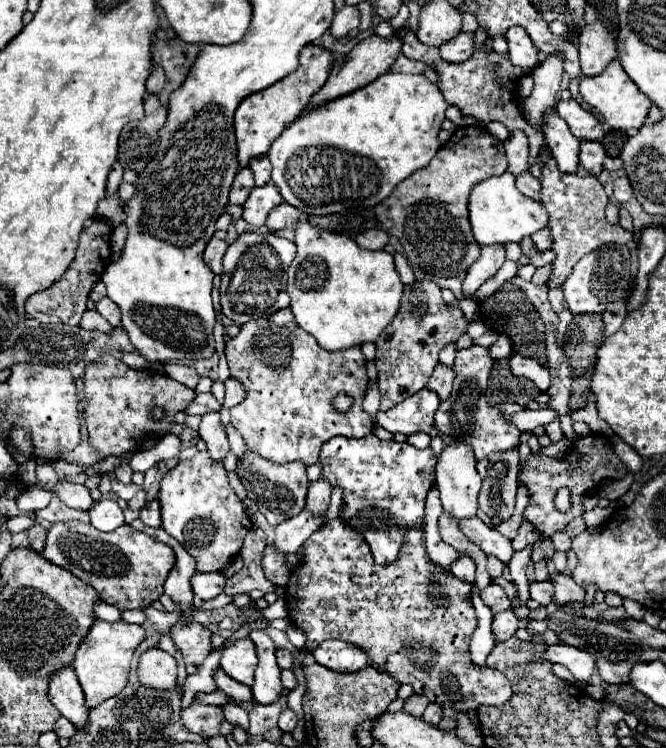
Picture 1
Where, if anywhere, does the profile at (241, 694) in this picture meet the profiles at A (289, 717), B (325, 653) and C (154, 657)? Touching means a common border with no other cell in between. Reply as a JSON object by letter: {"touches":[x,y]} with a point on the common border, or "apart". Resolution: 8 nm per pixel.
{"A":"apart","B":"apart","C":"apart"}

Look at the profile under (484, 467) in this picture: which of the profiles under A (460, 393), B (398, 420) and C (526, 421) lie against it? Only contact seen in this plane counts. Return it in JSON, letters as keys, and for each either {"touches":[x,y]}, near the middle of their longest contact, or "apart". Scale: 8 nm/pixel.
{"A":{"touches":[496,451]},"B":"apart","C":"apart"}

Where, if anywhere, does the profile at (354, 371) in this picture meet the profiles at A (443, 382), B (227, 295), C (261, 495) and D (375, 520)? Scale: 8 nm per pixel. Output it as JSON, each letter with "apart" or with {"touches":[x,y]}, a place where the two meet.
{"A":"apart","B":{"touches":[264,316]},"C":{"touches":[274,460]},"D":{"touches":[336,436]}}

